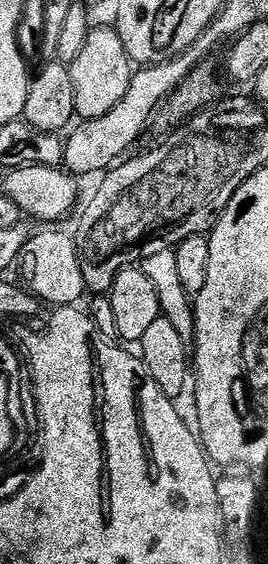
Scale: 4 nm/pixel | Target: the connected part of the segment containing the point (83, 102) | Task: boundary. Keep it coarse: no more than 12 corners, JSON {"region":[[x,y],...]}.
{"region":[[114,26],[92,27],[69,65],[75,115],[125,98],[133,61]]}

